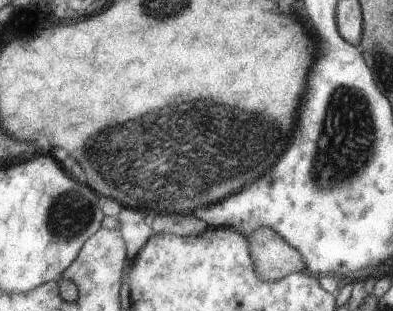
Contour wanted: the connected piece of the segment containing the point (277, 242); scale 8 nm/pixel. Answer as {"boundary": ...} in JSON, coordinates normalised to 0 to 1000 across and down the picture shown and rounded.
{"boundary":[[[664,727],[639,752],[626,746],[623,759],[651,871],[674,900],[697,904],[740,878],[779,875],[766,814],[697,740]]]}

